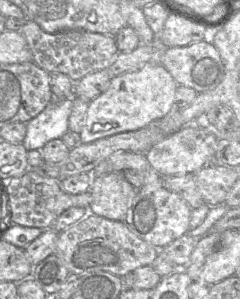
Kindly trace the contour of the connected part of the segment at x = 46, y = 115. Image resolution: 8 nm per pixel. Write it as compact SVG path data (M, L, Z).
M52 94L52 101L35 118L26 123L27 131L22 142L27 151L41 150L46 143L53 139L61 138L68 130L68 120L72 111L73 100L66 98L64 100L55 100Z

